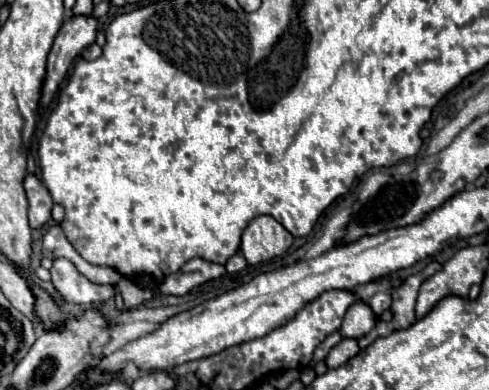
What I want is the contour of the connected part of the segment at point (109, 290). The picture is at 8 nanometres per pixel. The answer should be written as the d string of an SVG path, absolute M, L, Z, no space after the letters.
M56 259L50 273L56 291L70 303L100 303L114 295L112 285L96 285L88 281L68 259Z

